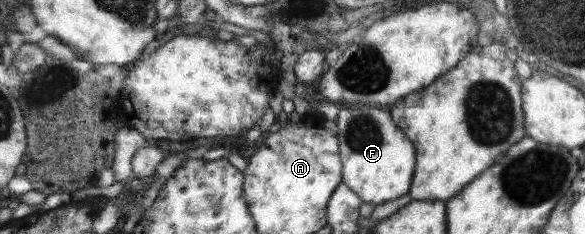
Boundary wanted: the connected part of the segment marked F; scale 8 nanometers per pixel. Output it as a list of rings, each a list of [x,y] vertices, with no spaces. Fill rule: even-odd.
[[[357,106],[357,108],[341,108],[334,121],[338,127],[338,152],[342,162],[342,184],[347,185],[358,194],[363,203],[380,205],[394,200],[410,191],[411,180],[414,177],[415,148],[409,138],[403,134],[397,124],[392,120],[389,111],[385,109]]]

